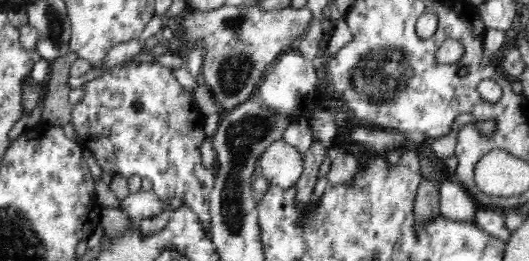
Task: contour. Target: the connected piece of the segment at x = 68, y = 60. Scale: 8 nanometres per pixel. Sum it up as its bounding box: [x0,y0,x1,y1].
[41,52,79,127]

